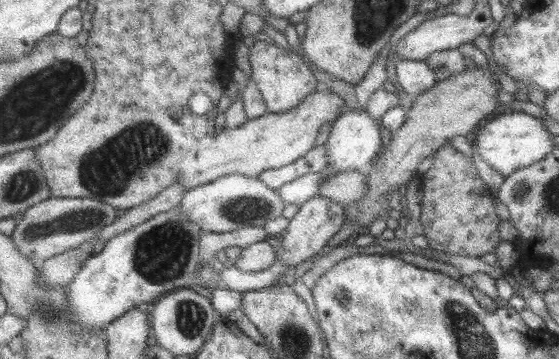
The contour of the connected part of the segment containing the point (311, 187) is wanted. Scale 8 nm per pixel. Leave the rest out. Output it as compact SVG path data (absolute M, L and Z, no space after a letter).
M326 167L321 172L305 174L302 177L295 178L294 181L286 182L285 185L280 186L276 191L285 204L296 204L300 206L306 200L317 195L324 179L327 179L329 175L333 174L333 170Z

